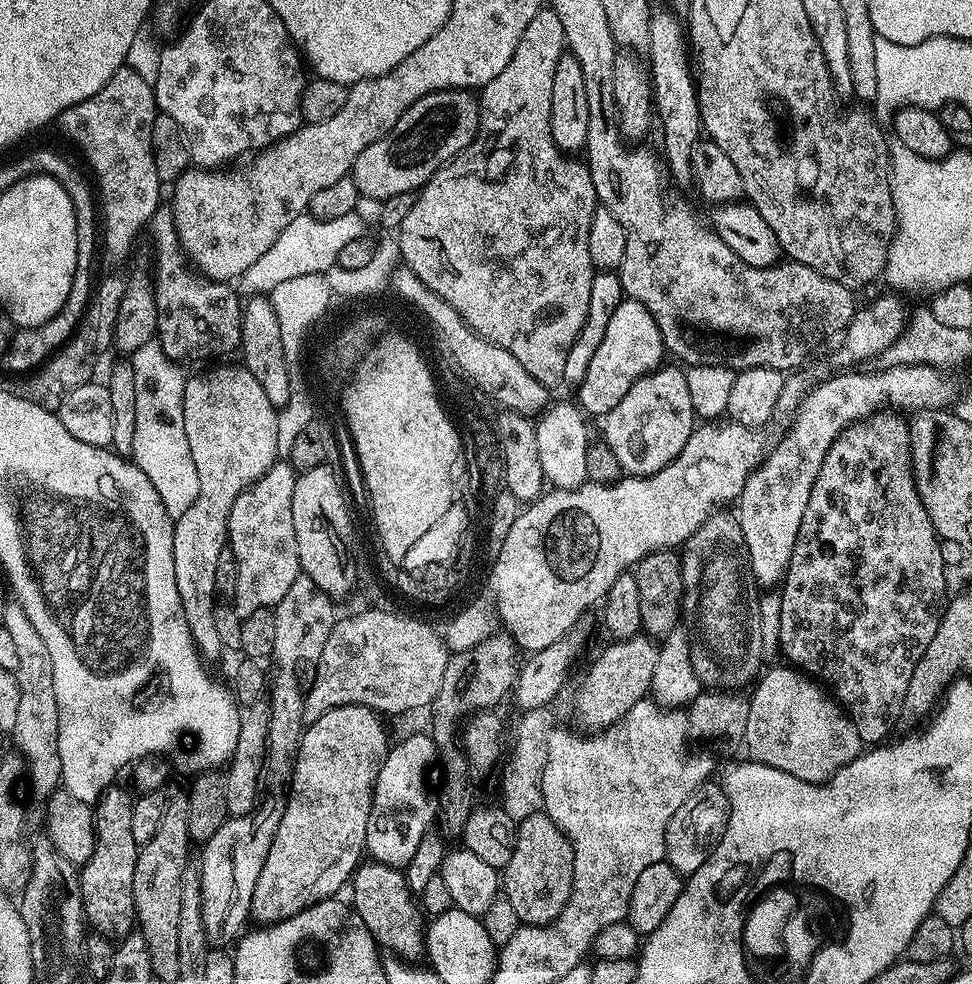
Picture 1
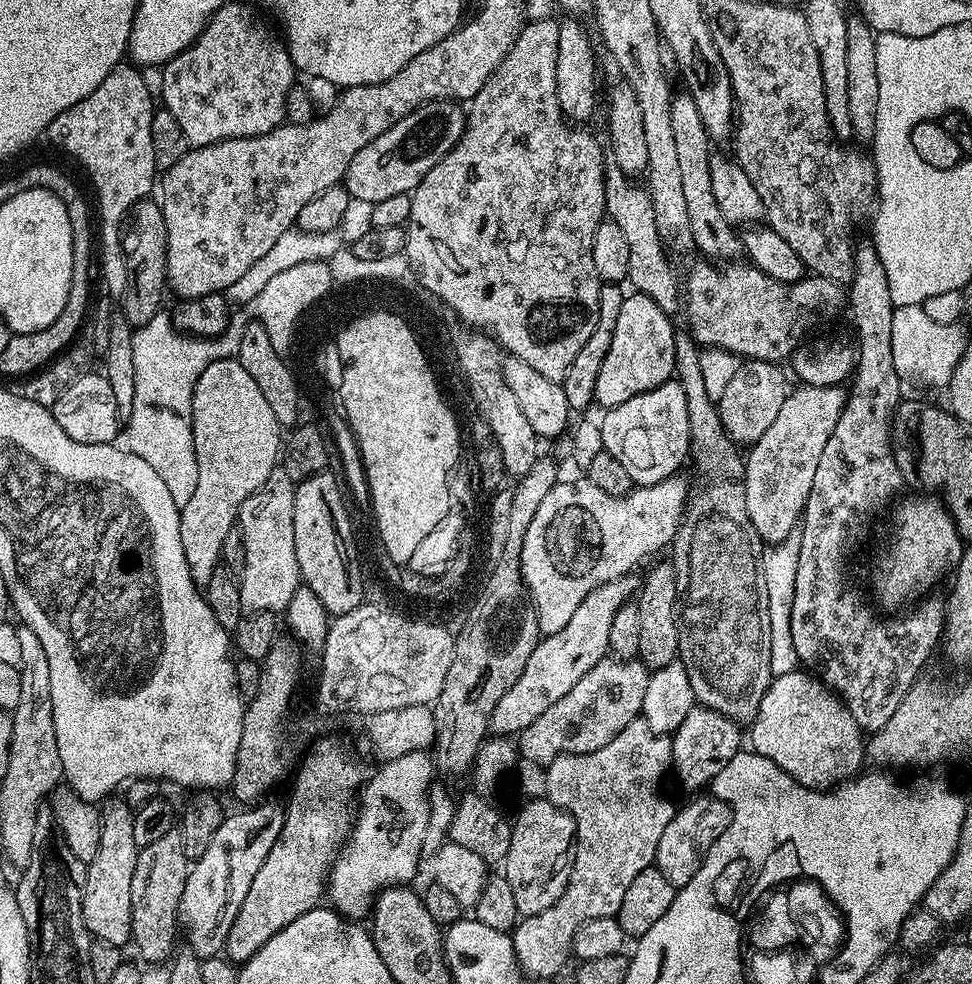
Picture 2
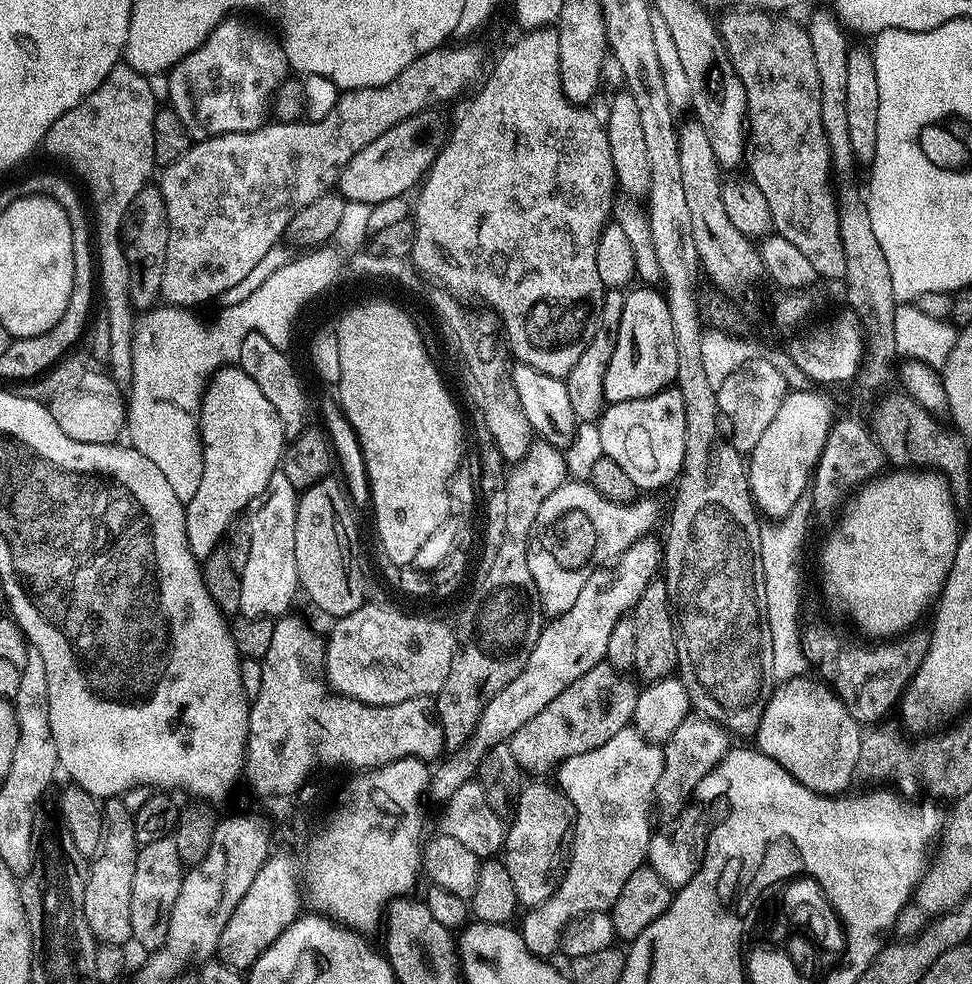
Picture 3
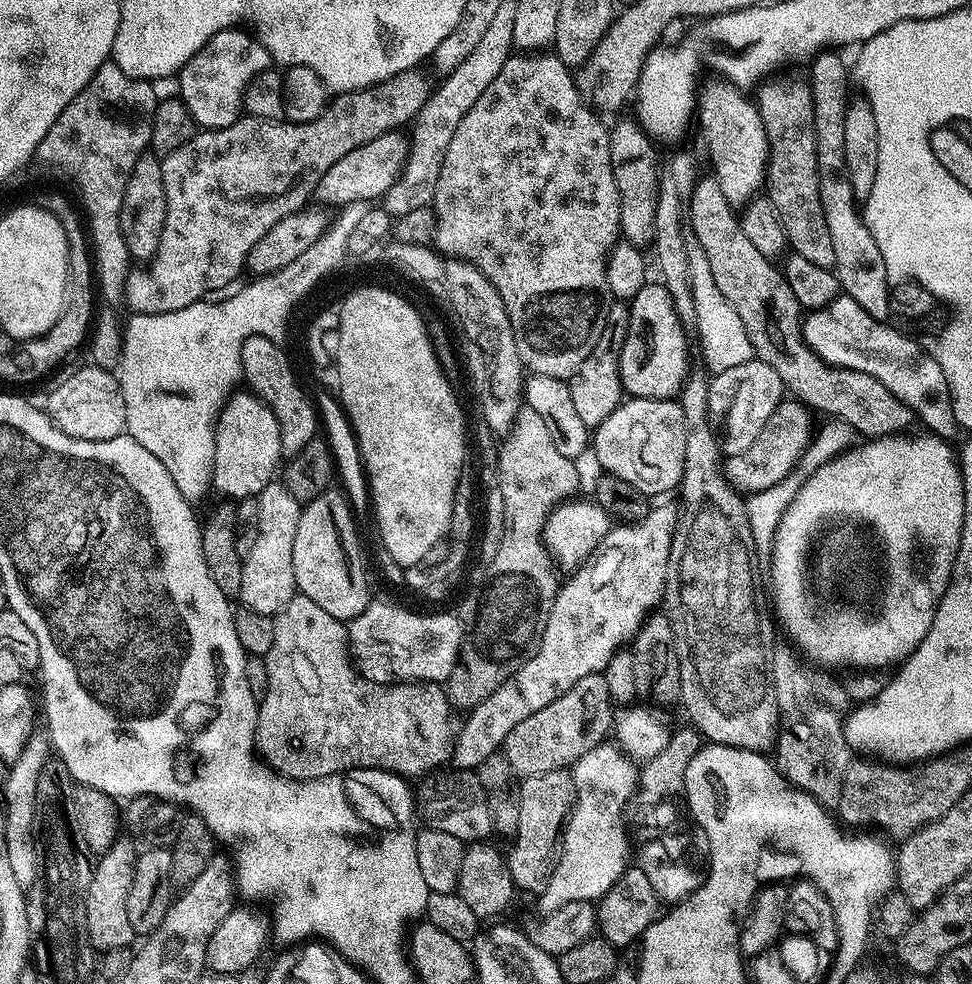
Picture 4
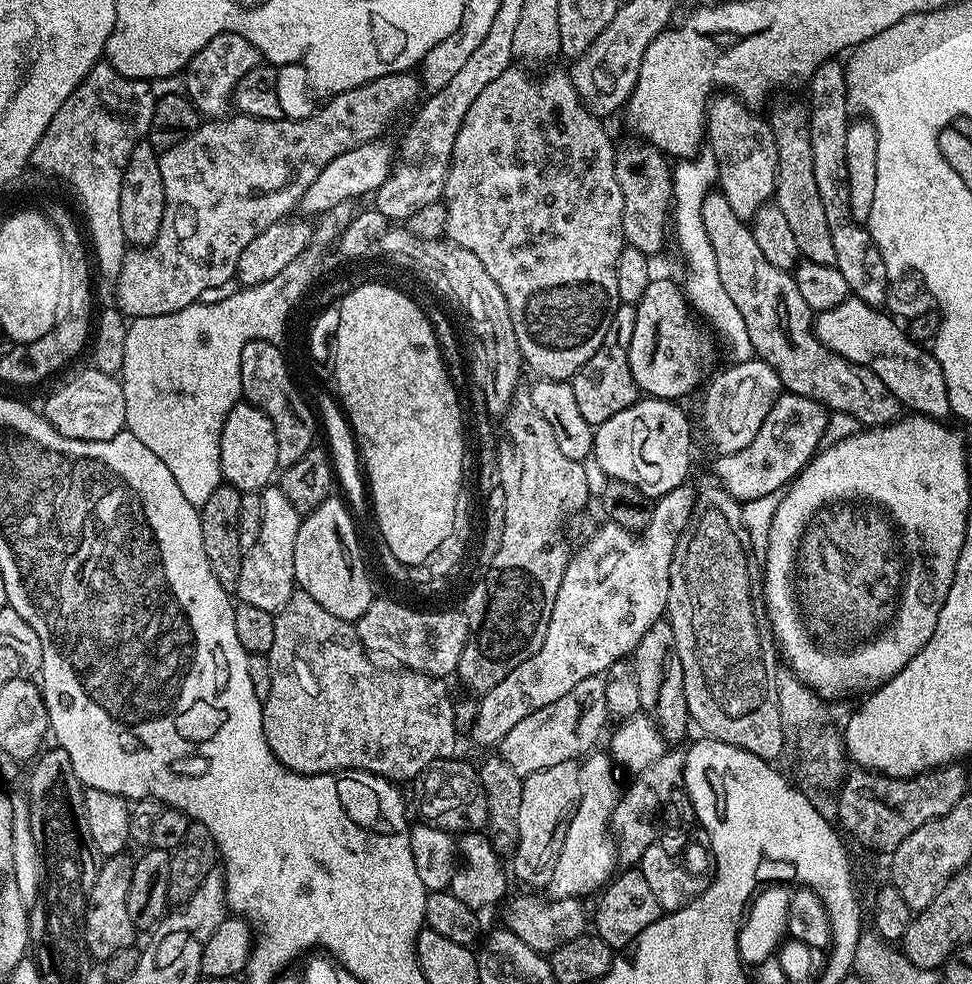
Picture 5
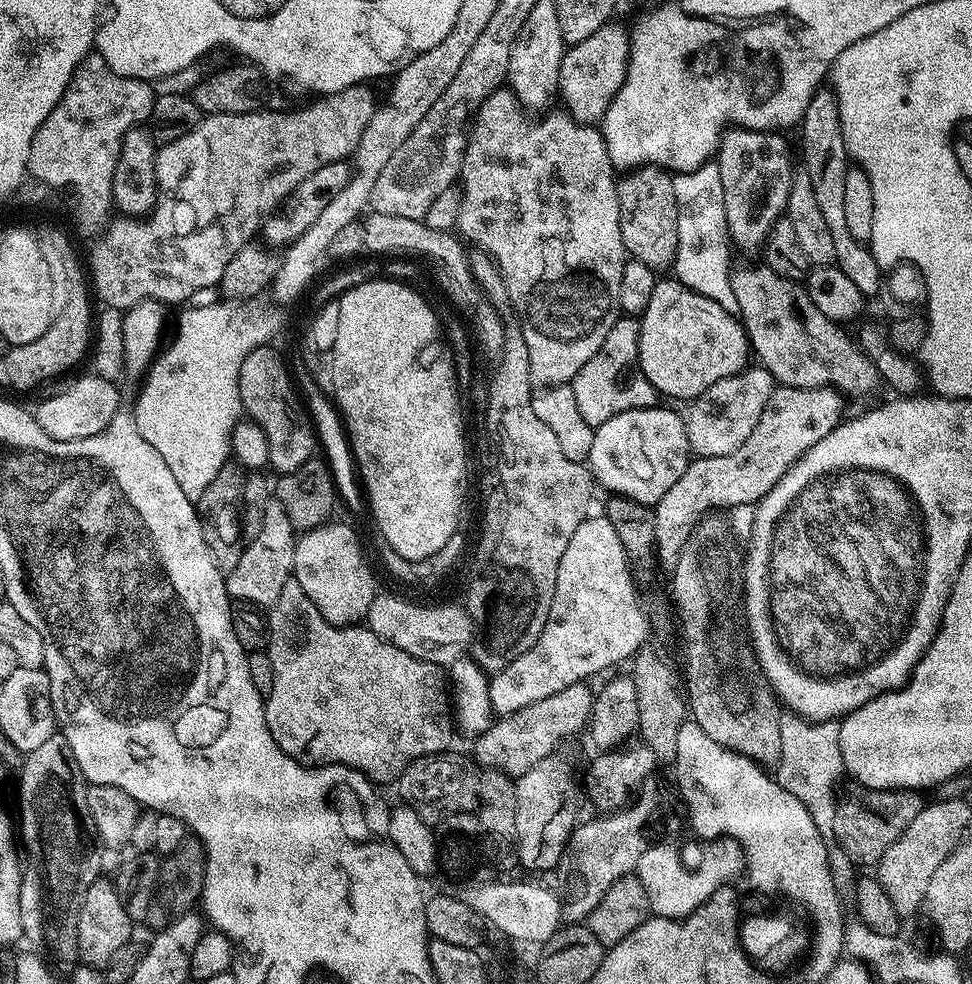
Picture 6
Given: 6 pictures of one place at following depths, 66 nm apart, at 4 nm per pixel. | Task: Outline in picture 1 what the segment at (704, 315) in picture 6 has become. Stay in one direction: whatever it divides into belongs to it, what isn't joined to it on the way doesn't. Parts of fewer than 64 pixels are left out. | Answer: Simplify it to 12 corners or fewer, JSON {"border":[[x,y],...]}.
{"border":[[625,298],[578,386],[604,417],[666,356],[658,322]]}

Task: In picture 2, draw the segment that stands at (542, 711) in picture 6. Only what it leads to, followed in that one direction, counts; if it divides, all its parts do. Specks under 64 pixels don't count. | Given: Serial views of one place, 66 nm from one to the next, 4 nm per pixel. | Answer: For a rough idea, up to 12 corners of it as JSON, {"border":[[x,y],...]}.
{"border":[[604,657],[518,734],[523,761],[593,753],[637,719],[649,675]]}

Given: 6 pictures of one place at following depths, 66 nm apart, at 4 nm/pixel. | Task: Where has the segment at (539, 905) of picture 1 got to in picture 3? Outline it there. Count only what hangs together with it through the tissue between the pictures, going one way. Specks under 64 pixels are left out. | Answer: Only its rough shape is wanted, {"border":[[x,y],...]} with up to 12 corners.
{"border":[[525,783],[502,849],[516,899],[537,908],[566,868],[574,813]]}

